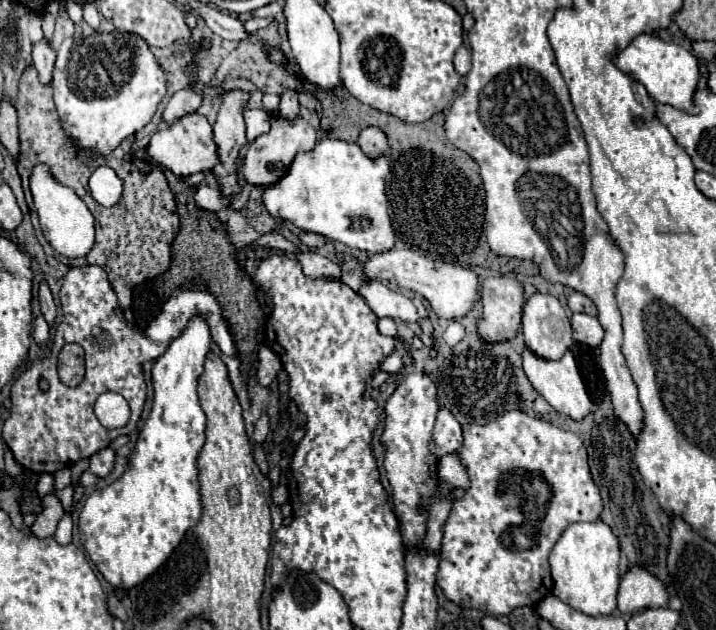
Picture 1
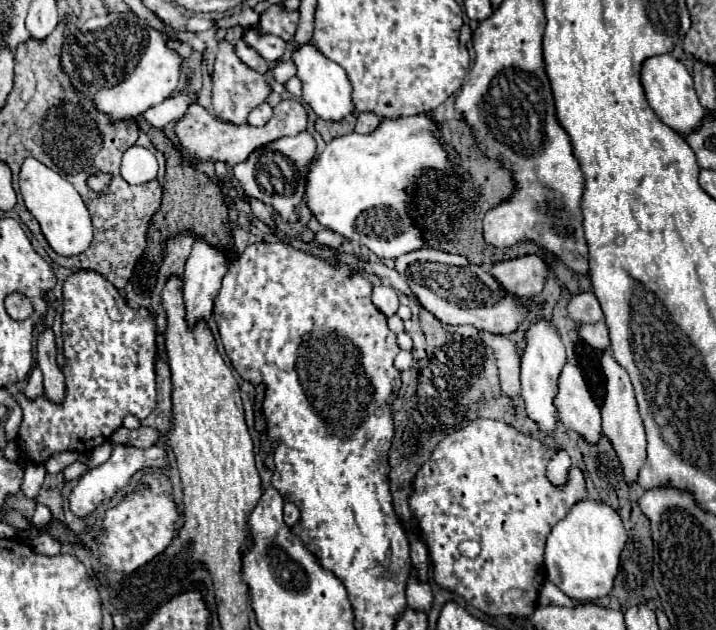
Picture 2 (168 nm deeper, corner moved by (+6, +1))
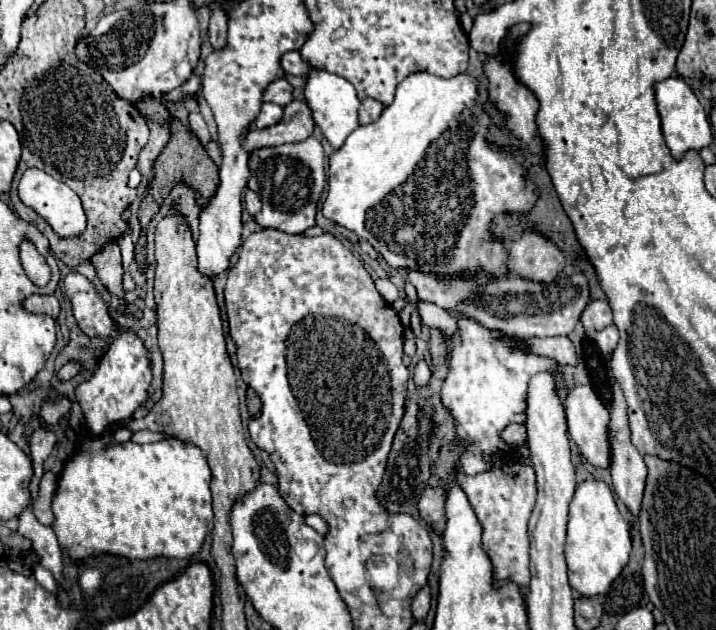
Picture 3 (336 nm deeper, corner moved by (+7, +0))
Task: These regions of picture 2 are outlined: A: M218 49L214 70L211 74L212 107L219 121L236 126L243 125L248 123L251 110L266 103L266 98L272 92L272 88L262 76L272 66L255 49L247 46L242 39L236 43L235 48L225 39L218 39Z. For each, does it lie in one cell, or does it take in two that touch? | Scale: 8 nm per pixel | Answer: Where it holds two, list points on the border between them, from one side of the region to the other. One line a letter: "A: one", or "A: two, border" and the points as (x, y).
A: two, border (234, 48), (236, 55), (248, 67), (251, 67), (261, 75)

